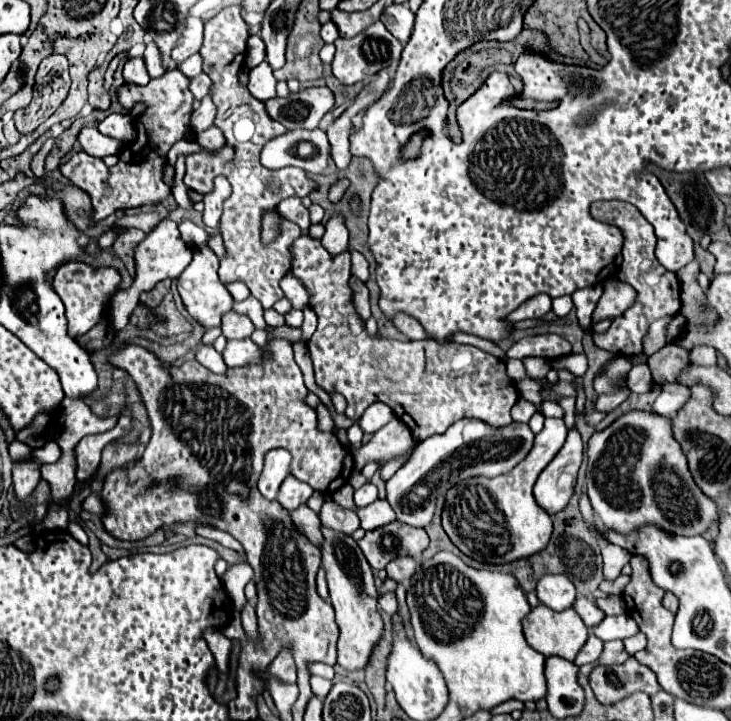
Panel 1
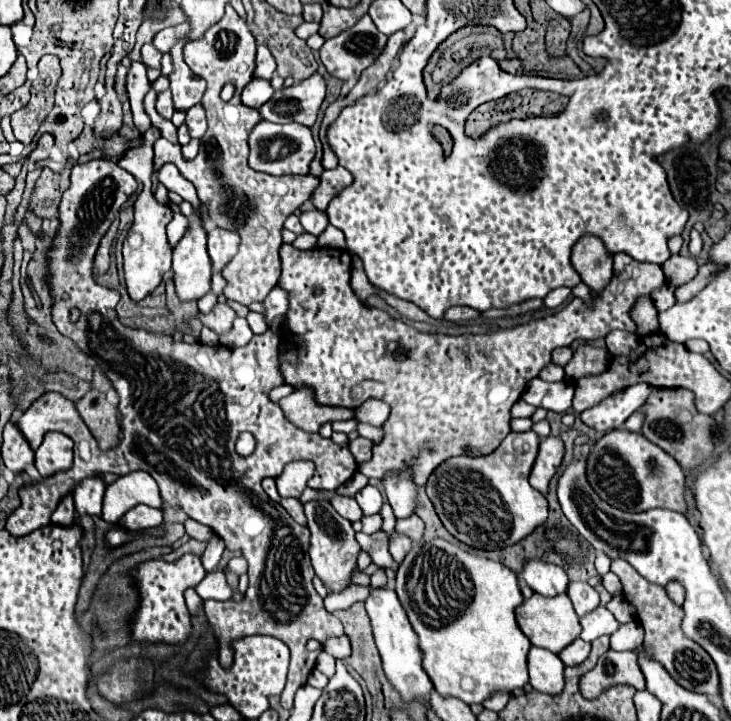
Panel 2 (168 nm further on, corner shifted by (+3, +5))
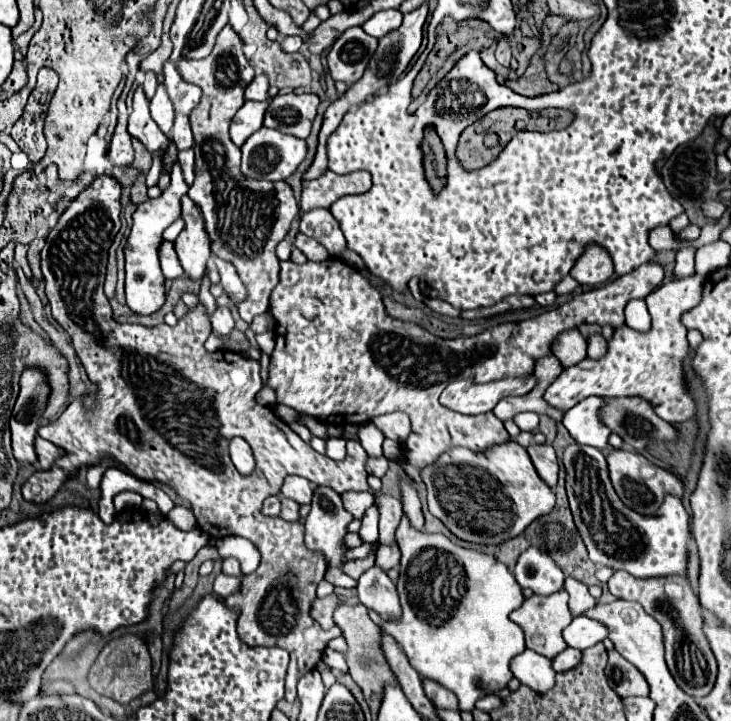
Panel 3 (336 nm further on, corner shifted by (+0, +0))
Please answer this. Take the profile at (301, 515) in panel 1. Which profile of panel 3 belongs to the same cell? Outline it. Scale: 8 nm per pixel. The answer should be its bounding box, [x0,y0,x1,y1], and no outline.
[279,495,299,521]

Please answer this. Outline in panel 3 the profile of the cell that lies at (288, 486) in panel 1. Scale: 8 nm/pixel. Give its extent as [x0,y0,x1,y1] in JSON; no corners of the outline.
[281,477,313,505]

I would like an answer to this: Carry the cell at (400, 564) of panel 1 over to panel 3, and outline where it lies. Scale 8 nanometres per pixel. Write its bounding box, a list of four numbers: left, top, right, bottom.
[375,493,401,543]

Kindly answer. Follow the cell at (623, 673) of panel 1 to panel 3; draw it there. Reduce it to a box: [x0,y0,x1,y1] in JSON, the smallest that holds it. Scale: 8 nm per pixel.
[605,649,649,697]

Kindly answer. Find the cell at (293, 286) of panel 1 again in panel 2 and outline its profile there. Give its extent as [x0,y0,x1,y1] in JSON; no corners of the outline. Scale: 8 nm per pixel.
[264,286,288,324]

